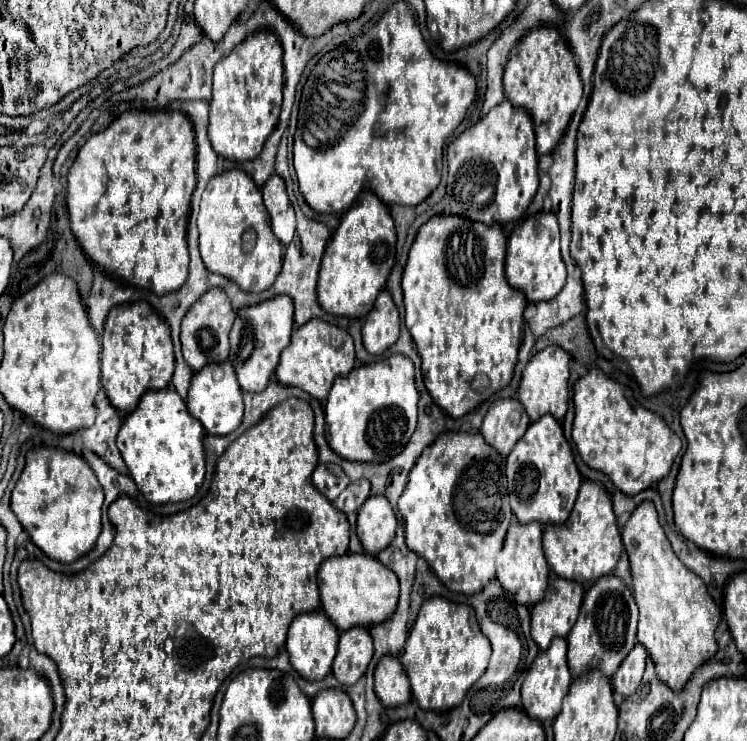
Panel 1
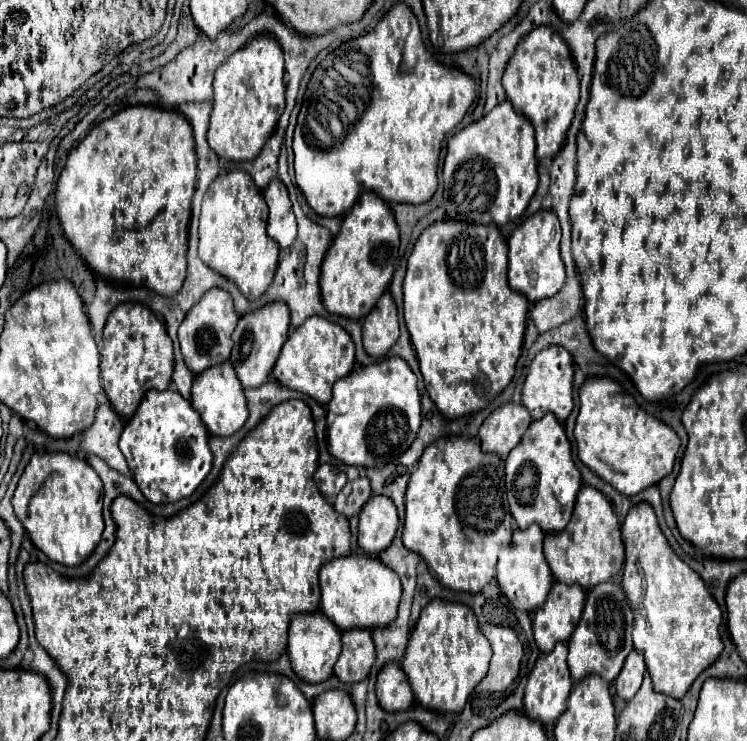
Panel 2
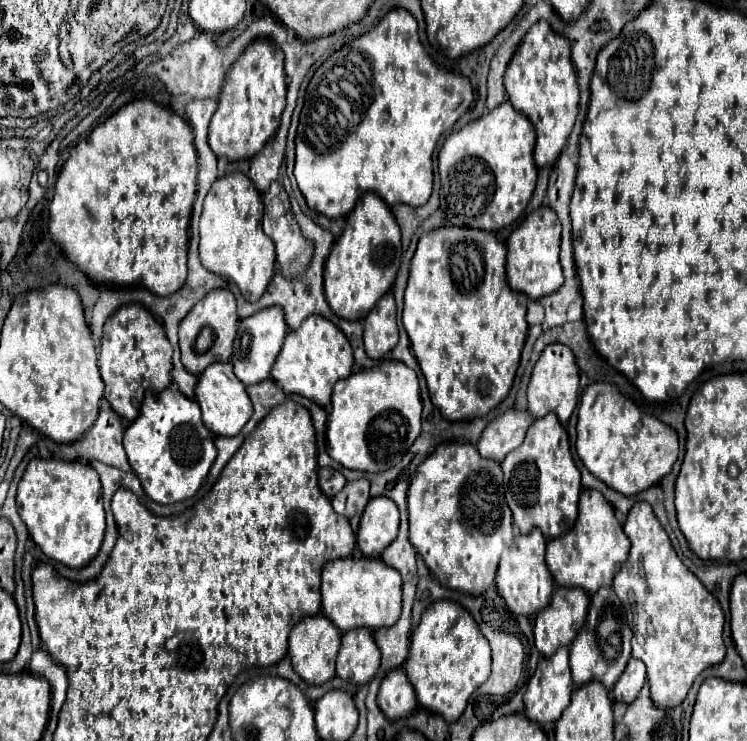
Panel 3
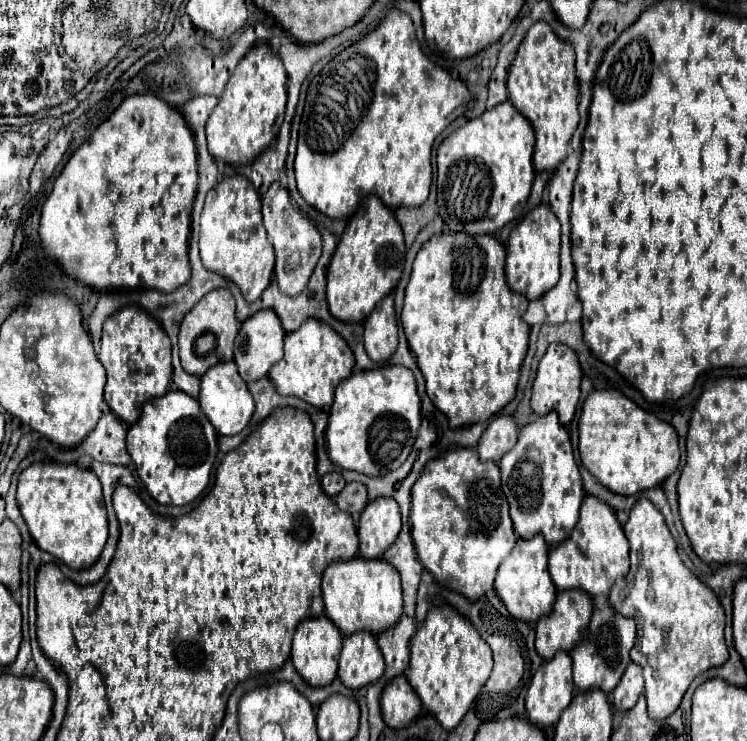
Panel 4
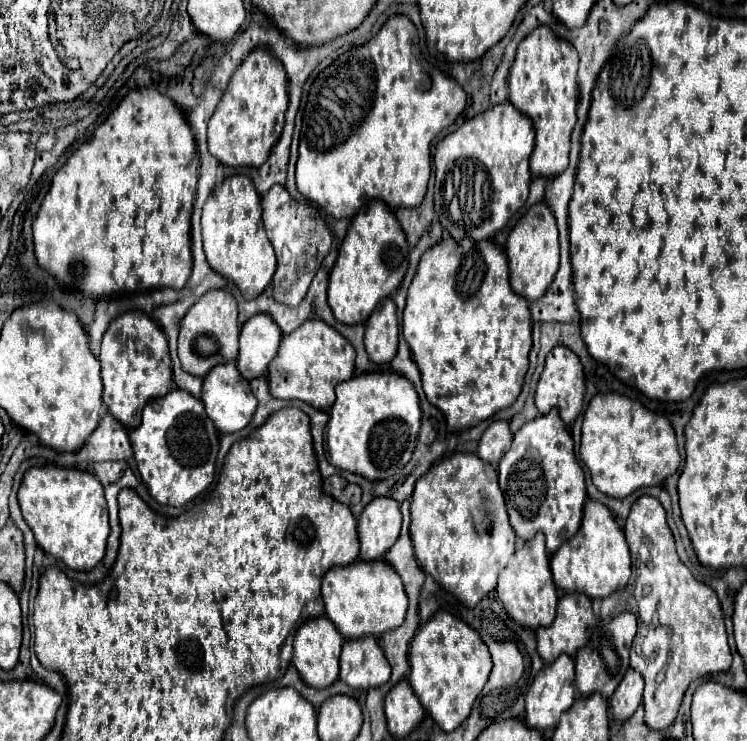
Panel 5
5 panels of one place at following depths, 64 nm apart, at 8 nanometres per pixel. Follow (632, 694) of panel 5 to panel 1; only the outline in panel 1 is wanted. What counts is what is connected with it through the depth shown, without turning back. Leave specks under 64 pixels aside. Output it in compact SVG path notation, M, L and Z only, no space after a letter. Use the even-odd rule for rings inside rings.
M636 642L612 678L616 692L620 692L622 696L632 696L636 692L644 674L646 656L646 648L640 642Z

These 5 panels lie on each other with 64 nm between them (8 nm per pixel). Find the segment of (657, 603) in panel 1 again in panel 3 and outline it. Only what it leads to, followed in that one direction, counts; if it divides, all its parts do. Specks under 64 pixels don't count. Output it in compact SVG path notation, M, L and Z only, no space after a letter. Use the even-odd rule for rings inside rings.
M648 502L632 506L624 522L624 534L630 538L630 554L626 566L614 578L614 592L624 604L634 632L632 656L646 664L652 700L662 708L676 706L686 698L700 672L724 660L724 612L718 600L678 558ZM644 586L646 594L640 600L636 590L644 590Z

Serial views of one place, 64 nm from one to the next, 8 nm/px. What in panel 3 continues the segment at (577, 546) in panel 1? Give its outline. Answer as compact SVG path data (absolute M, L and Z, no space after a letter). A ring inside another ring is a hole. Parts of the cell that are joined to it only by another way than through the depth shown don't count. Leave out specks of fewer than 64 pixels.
M582 490L578 504L578 518L570 532L546 542L546 564L556 584L578 586L594 594L600 586L610 586L614 574L626 562L630 540L626 538L622 524L614 516L612 504L598 490Z

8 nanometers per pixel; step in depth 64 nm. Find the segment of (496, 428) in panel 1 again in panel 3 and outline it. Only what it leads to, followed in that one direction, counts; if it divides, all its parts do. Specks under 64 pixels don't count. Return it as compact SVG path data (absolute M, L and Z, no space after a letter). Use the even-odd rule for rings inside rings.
M510 408L498 418L490 420L478 440L480 456L502 462L504 456L510 450L518 448L518 444L524 440L530 424L532 424L530 414L516 408Z

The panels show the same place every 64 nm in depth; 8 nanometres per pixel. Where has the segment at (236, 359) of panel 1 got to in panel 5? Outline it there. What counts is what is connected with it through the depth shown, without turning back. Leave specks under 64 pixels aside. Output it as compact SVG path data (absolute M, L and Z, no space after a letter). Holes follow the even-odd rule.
M252 316L240 332L240 354L238 368L246 380L254 380L266 374L270 360L276 358L280 348L282 332L278 324L272 324L272 316Z

